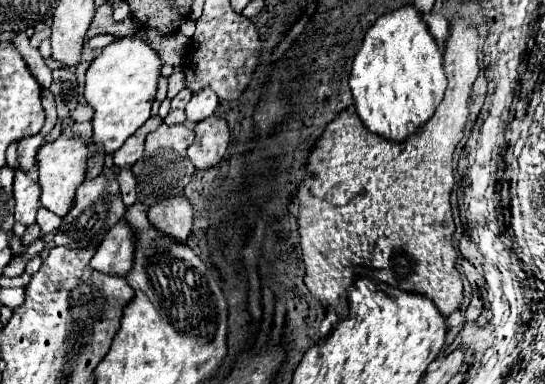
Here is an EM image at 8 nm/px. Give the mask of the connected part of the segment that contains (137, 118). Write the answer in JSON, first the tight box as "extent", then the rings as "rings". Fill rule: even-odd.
{"extent":[85,35,163,153],"rings":[[[131,35],[121,37],[101,49],[87,69],[85,99],[95,109],[93,115],[93,141],[107,153],[117,151],[127,137],[131,137],[151,115],[157,83],[161,77],[163,61],[149,41]]]}

